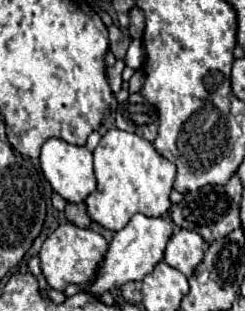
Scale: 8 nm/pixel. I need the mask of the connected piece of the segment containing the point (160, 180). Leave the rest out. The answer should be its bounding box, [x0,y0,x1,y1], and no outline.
[85,129,175,231]

